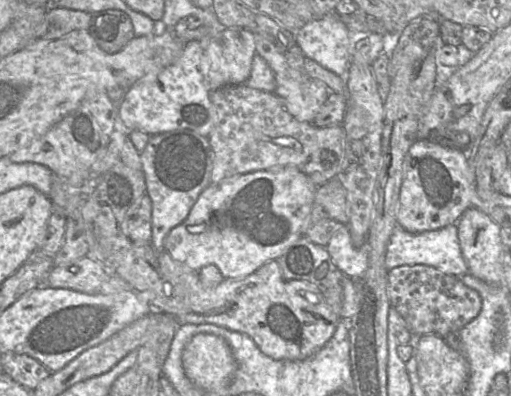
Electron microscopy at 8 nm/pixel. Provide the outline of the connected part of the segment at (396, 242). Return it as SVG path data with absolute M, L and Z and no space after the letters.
M456 224L444 228L410 233L397 225L387 246L385 266L388 270L405 265L426 265L452 276L462 276L468 273L468 267L463 258Z

